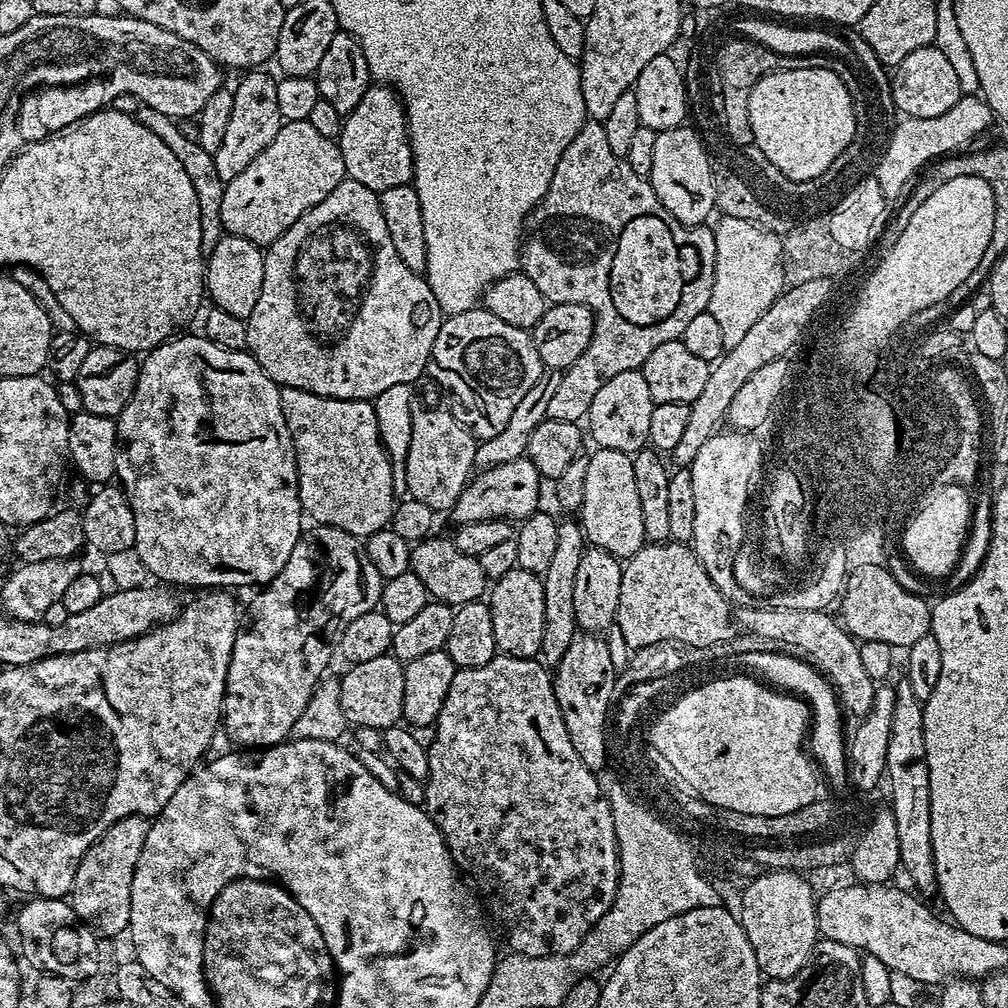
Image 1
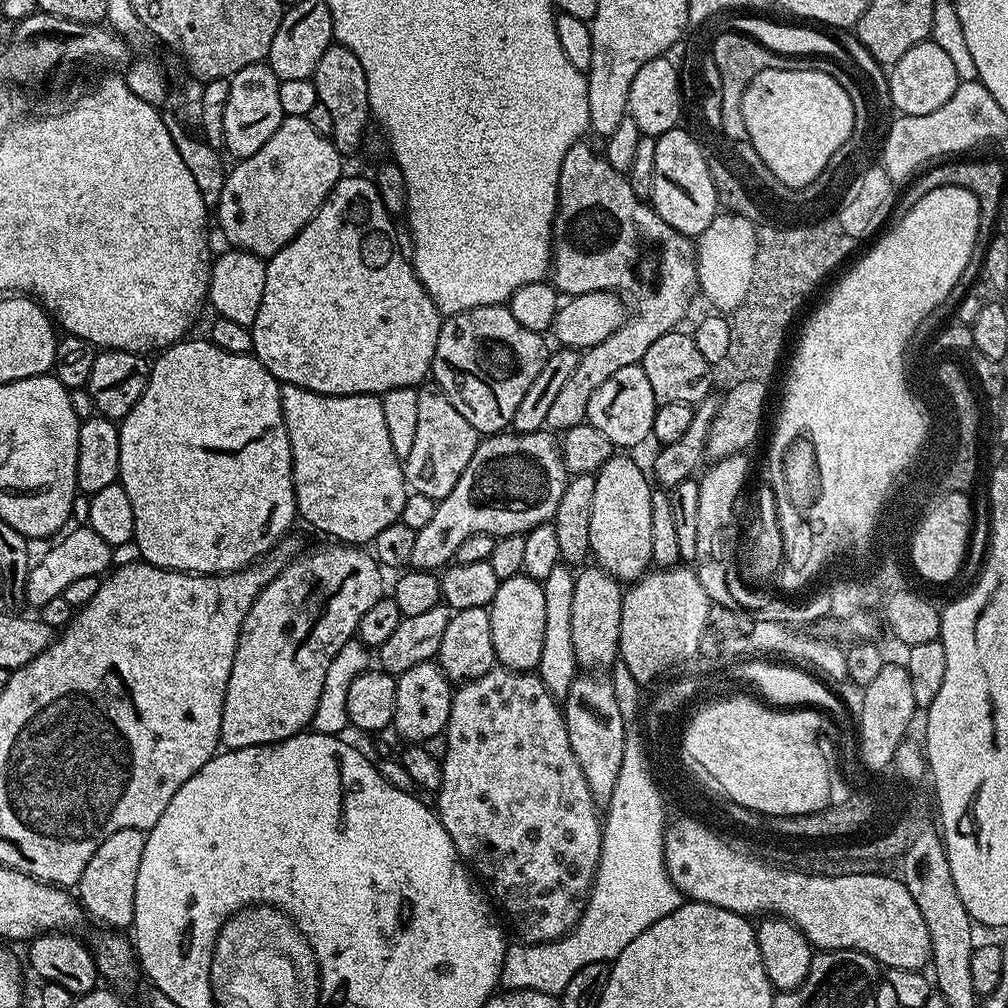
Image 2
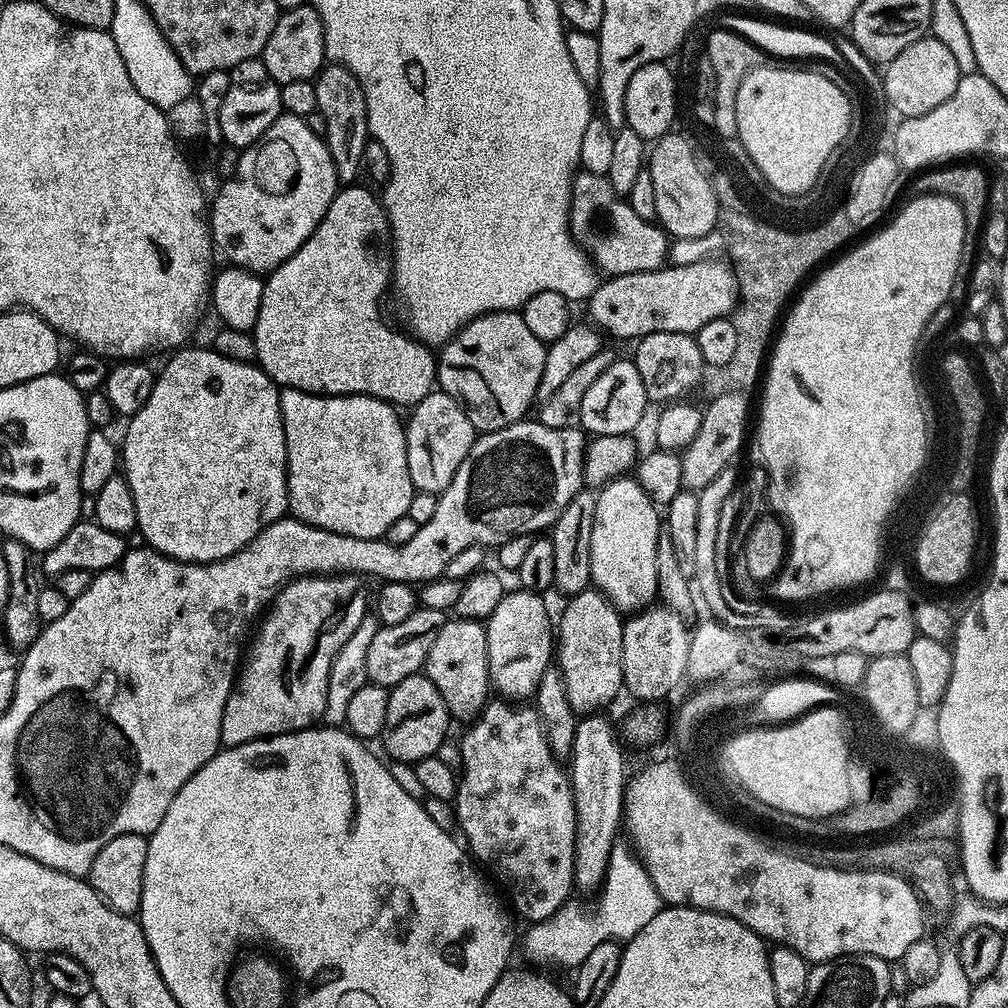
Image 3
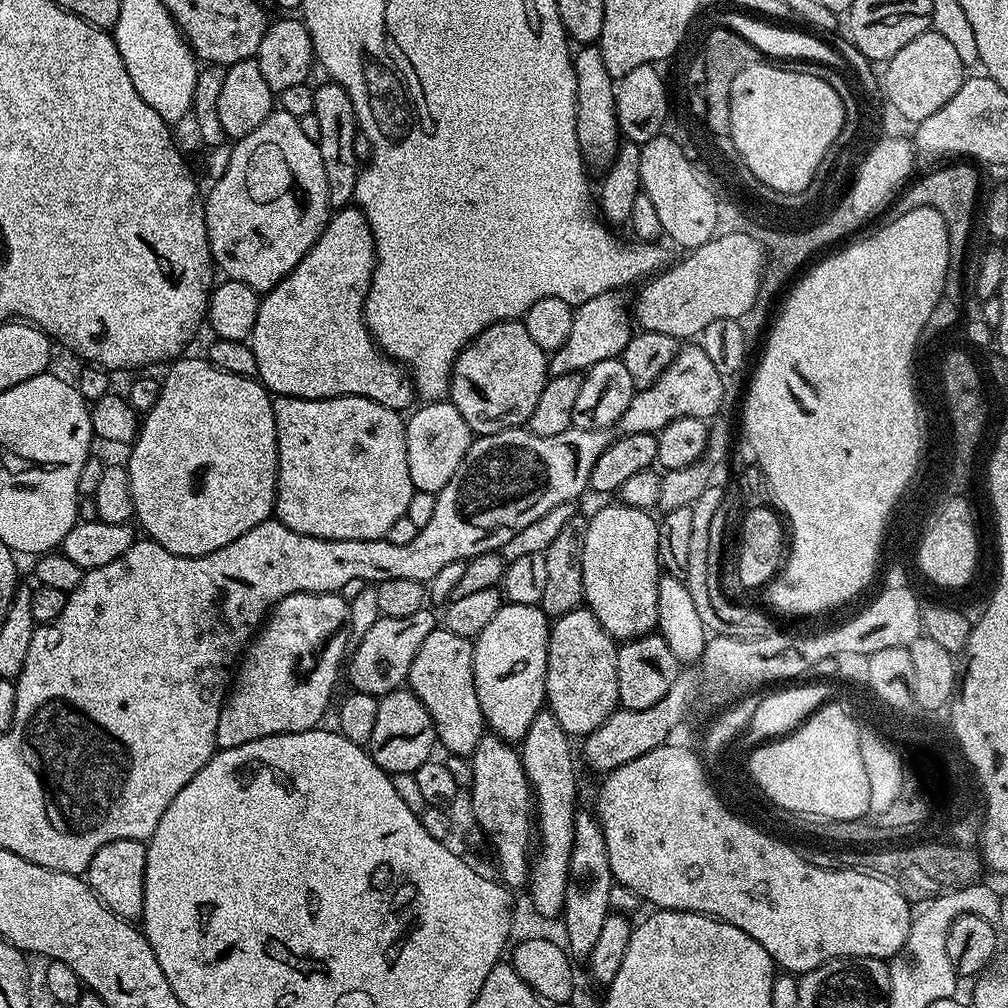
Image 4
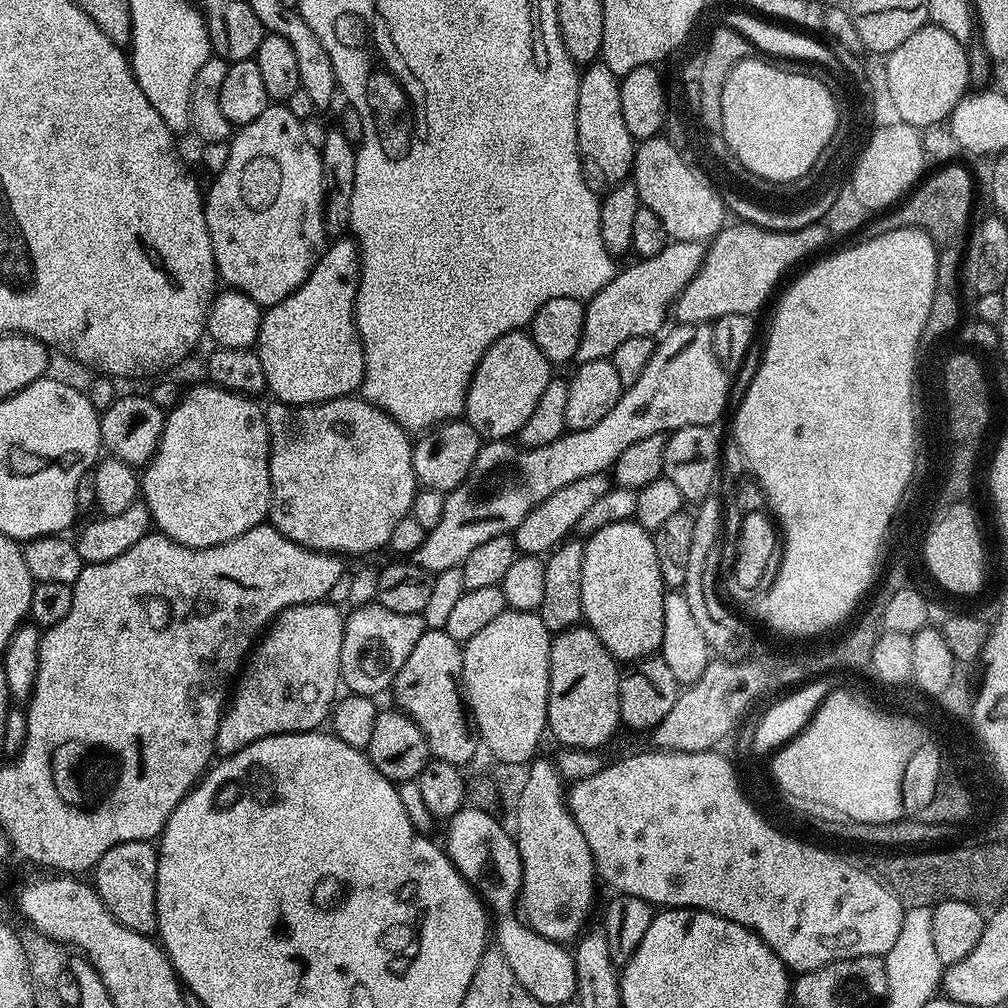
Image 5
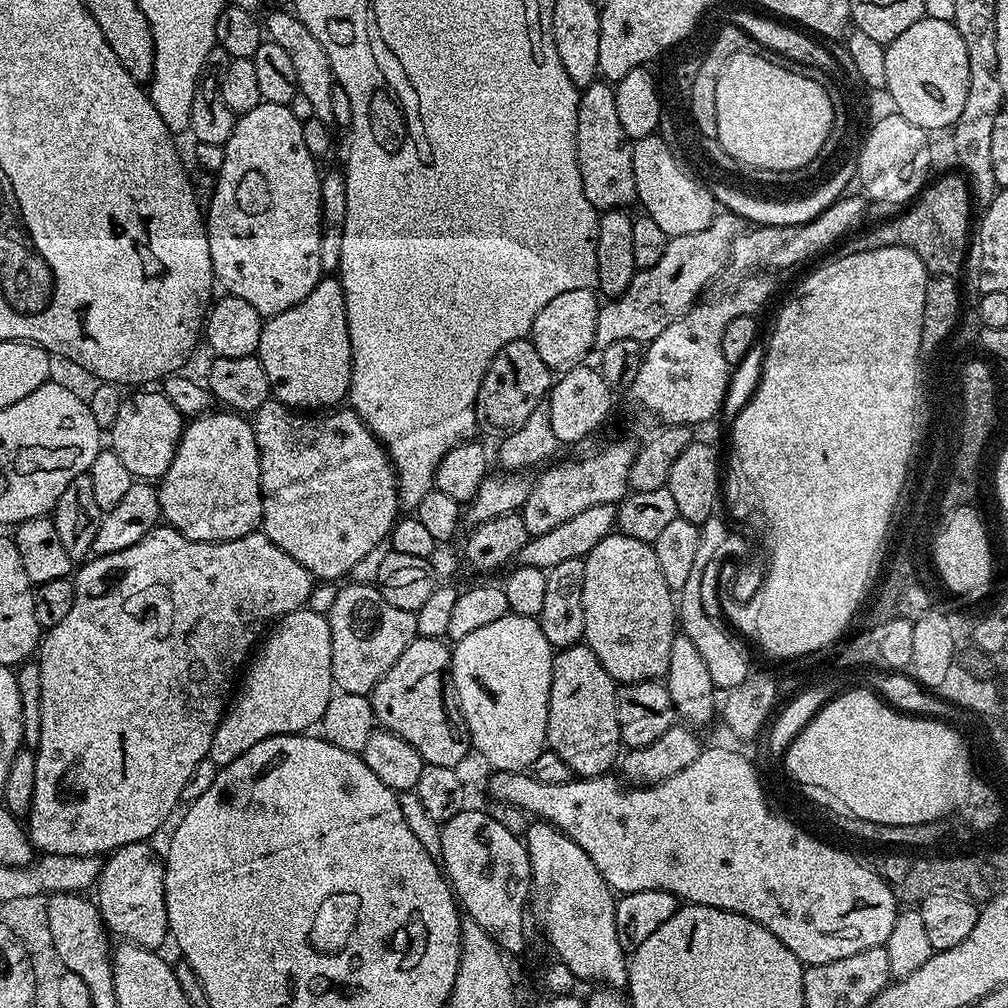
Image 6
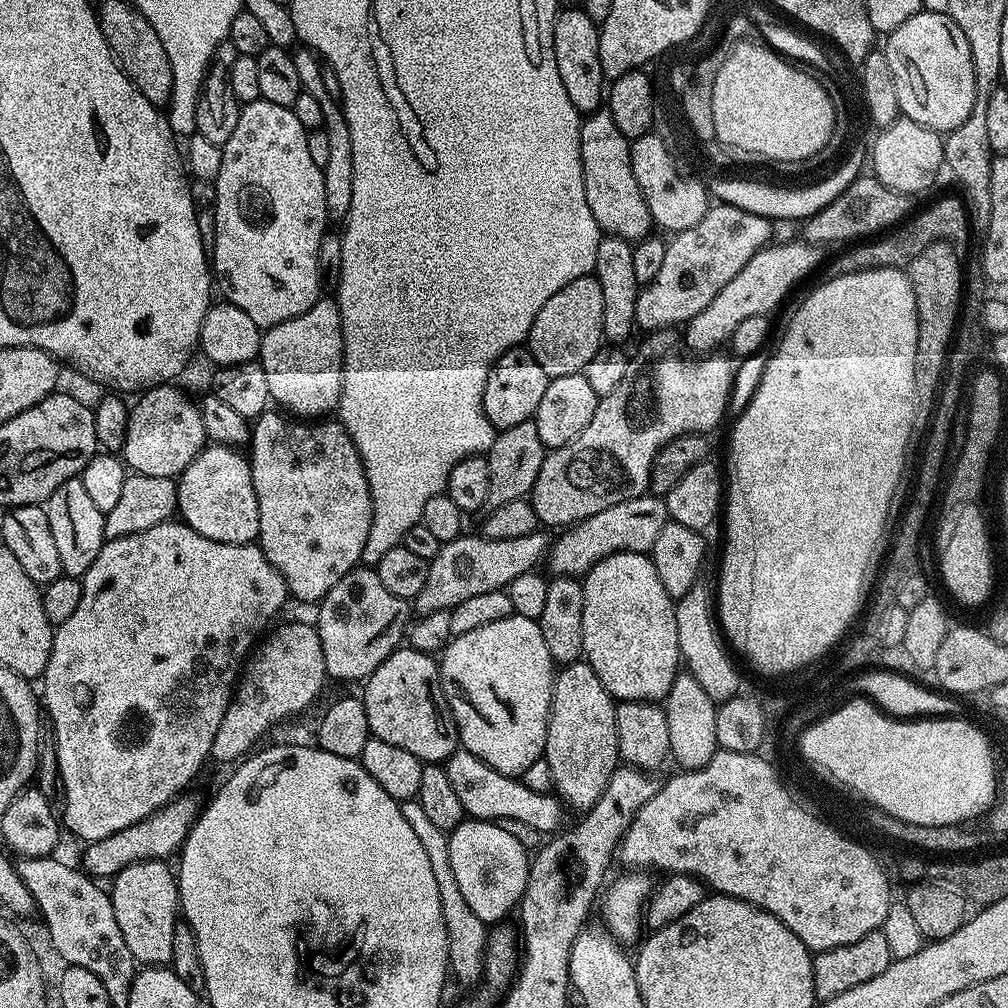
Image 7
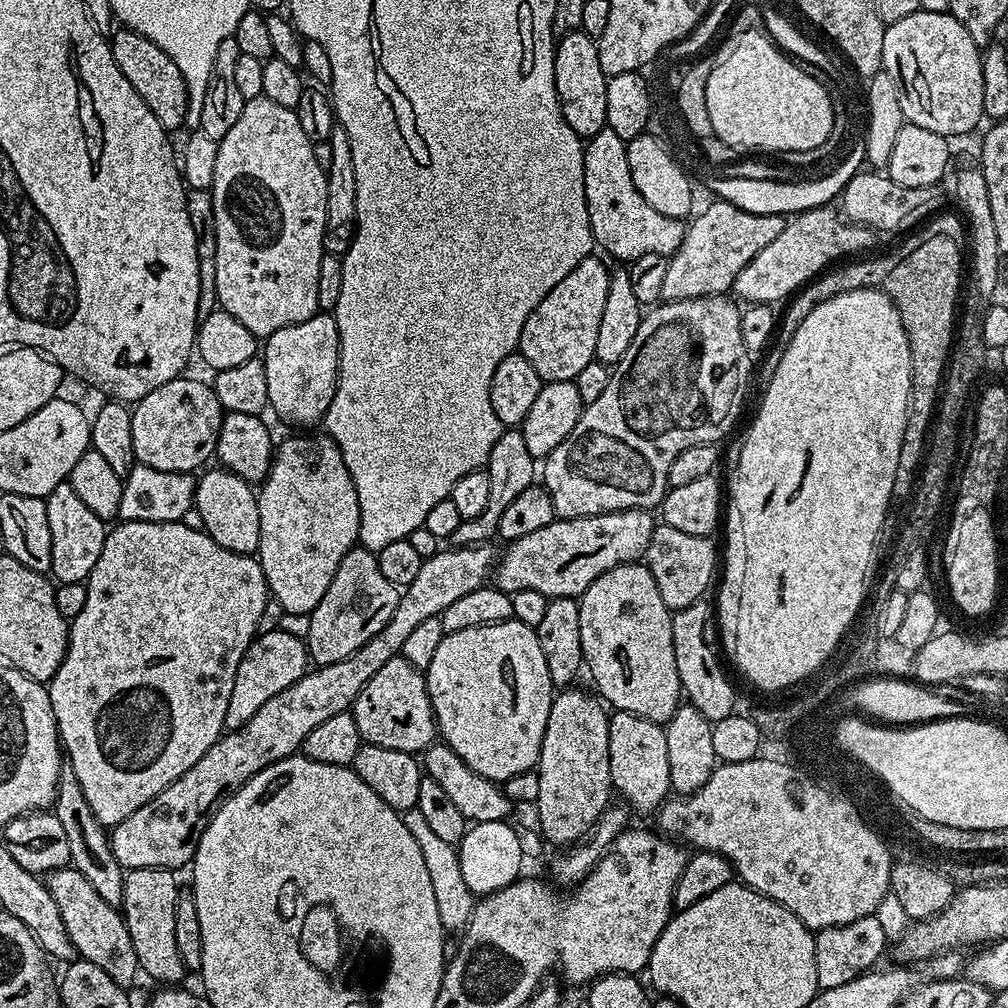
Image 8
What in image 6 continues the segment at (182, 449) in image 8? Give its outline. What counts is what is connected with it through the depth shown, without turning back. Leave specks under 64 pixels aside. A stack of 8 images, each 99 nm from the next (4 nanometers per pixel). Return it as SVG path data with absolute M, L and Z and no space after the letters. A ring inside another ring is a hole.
M136 390L133 396L125 395L118 406L118 418L114 418L110 429L110 450L118 454L126 470L130 470L130 474L140 482L159 481L166 470L170 470L170 462L174 462L186 423L185 417L175 409L163 391L148 391L152 390Z

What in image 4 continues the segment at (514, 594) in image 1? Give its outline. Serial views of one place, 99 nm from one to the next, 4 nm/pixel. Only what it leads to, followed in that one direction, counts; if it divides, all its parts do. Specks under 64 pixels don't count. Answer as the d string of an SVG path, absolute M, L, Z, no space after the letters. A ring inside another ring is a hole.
M504 602L486 630L474 637L474 690L478 690L478 706L482 706L485 725L501 739L523 741L530 724L545 707L549 631L549 617L539 606Z

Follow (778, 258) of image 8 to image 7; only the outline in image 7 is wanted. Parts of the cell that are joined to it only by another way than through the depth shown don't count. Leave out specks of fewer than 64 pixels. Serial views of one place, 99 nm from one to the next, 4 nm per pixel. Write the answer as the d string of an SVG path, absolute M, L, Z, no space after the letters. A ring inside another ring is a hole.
M803 239L788 240L785 244L769 243L763 248L742 270L738 270L738 275L722 290L718 290L714 302L706 306L694 319L688 321L682 332L682 340L693 348L693 353L708 354L720 343L731 341L734 334L734 326L742 322L742 318L754 318L755 316L768 316L783 302L788 296L788 291L795 286L799 280L804 280L820 264L821 249L817 245L809 244Z

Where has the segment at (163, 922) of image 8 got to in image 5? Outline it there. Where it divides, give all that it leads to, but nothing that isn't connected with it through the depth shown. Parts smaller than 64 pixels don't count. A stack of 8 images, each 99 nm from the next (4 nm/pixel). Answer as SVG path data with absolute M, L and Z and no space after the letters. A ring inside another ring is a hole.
M149 841L122 842L106 850L94 869L94 887L105 910L119 924L143 936L152 936L156 932L157 855L157 849Z

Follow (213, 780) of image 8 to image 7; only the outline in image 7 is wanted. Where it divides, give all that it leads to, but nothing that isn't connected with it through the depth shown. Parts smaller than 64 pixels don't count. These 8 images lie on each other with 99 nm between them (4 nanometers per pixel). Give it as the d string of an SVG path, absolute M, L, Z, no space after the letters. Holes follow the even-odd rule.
M537 530L522 538L487 540L482 534L462 534L450 542L441 544L438 554L428 561L428 573L422 590L418 590L414 608L421 616L431 612L447 612L458 607L466 598L477 594L502 592L514 578L539 569L550 551L550 536L547 531ZM181 794L166 806L162 806L154 814L142 818L134 826L126 826L126 830L118 830L118 834L110 834L110 838L91 841L84 852L83 871L93 878L111 878L126 870L134 862L143 860L164 860L168 856L175 857L184 847L184 840L192 829L192 823L200 815L201 801L196 801L189 794Z

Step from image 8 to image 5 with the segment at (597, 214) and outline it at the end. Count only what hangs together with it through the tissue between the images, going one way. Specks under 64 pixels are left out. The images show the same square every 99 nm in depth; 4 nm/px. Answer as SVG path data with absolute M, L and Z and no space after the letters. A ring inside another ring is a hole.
M593 62L580 72L576 129L580 165L584 167L584 179L593 190L607 190L629 179L637 141L626 130L622 118L622 94L620 80L603 62Z

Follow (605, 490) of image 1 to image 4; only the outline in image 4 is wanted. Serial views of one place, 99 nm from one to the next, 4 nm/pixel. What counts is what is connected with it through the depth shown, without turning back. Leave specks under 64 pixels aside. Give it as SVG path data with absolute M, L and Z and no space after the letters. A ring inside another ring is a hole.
M613 502L605 508L597 510L588 520L588 529L584 535L584 549L582 550L582 586L584 587L584 604L593 614L602 622L602 626L613 640L617 642L627 642L637 640L639 636L647 636L656 628L656 619L658 618L658 582L662 575L660 566L660 555L658 554L658 538L660 537L660 526L657 517L652 517L653 513L647 508L635 508L629 504Z

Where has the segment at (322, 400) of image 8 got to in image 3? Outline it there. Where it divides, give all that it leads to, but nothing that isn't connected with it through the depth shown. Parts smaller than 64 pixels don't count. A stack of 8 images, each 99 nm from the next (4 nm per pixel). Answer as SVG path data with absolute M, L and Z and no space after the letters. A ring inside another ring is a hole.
M341 187L330 202L322 222L318 222L314 234L310 234L308 241L293 256L286 258L286 262L282 262L282 266L267 273L262 290L262 306L258 310L258 322L254 329L256 360L270 379L285 388L297 388L303 392L315 392L326 396L376 396L379 400L387 400L393 406L401 406L400 404L415 406L418 402L422 402L422 398L426 398L426 394L430 394L437 387L438 360L429 345L420 343L411 335L403 336L402 333L395 332L384 321L384 316L380 313L380 299L383 298L384 291L386 293L389 291L392 283L392 233L381 197L377 193L375 196L371 192L371 190L373 191L371 187L368 187L369 189L356 187Z

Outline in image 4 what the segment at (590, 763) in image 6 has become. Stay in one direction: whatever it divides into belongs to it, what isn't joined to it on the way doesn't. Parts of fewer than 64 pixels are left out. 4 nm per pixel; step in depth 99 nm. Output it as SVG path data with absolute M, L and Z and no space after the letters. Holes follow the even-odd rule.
M586 606L551 621L548 634L548 673L544 679L547 707L562 722L569 737L585 738L598 730L618 708L617 641Z

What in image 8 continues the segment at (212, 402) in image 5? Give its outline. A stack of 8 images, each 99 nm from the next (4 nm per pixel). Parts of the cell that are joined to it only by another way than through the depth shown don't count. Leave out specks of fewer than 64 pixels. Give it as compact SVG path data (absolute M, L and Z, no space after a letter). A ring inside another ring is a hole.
M216 466L213 472L205 471L196 482L196 503L202 516L202 529L218 546L238 554L253 555L260 546L260 519L258 518L257 493L253 485L242 477Z

